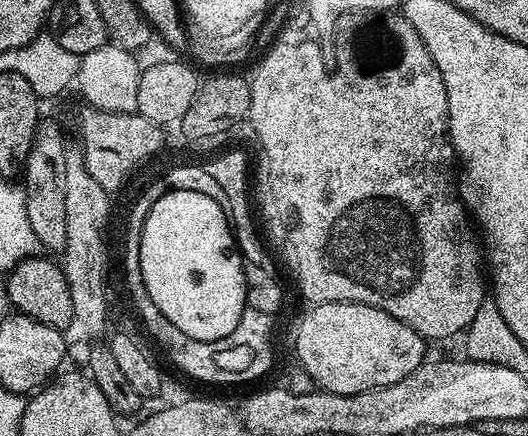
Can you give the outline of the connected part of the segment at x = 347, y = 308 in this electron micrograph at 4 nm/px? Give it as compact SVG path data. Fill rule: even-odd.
M335 302L334 304L315 304L301 320L297 328L297 360L313 379L314 385L322 392L331 394L363 394L407 378L420 364L426 363L425 347L427 341L411 326L399 322L391 314L366 304Z

